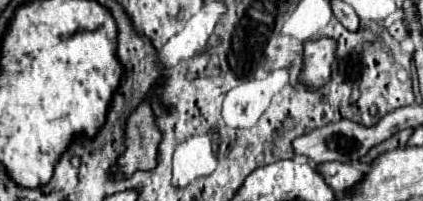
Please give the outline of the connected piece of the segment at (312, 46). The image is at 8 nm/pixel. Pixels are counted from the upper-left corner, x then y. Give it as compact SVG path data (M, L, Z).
M318 38L304 42L302 48L302 70L298 74L298 82L308 90L318 90L326 82L330 82L332 62L336 56L336 40Z

